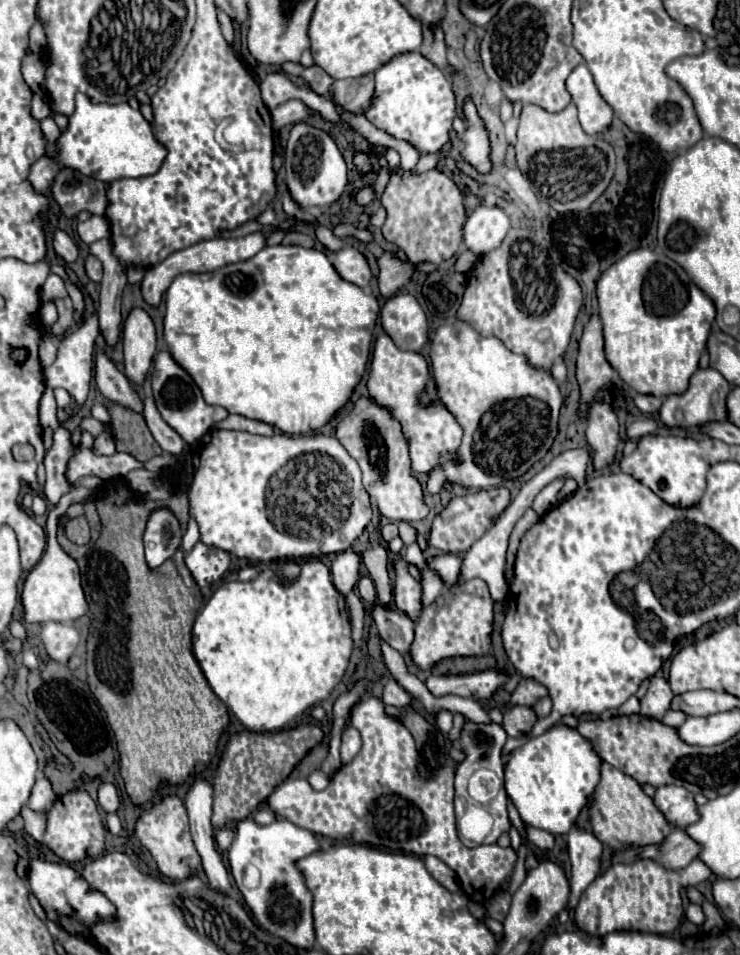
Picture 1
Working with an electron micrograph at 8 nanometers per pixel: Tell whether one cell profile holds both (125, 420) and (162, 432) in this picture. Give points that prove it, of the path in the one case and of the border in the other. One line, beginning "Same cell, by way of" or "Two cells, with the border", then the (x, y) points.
Two cells, with the border (143, 415), (144, 419), (146, 420), (147, 426), (149, 427), (151, 434), (153, 435), (153, 438), (157, 441), (157, 444), (159, 444), (163, 451)

